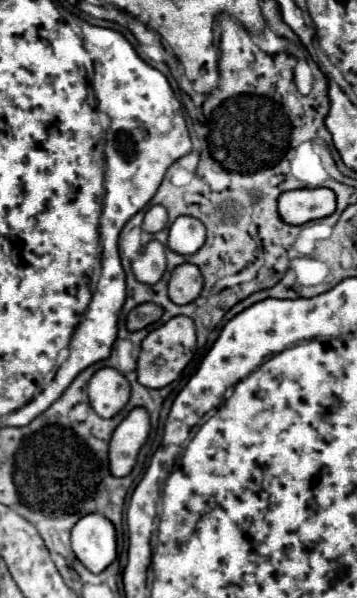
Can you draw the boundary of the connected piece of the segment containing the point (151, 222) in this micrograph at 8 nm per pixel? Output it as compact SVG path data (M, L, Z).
M150 206L146 216L144 216L144 222L142 222L142 230L144 232L150 232L150 234L156 234L160 232L168 222L168 212L164 206Z

